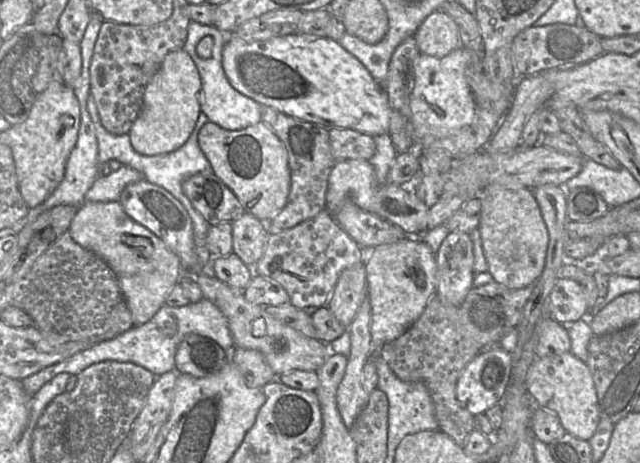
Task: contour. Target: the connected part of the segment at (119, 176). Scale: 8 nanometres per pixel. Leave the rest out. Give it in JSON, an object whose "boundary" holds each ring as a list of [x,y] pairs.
{"boundary":[[[122,165],[107,176],[98,176],[85,195],[84,202],[119,201],[126,186],[143,180],[144,175],[136,169]]]}

